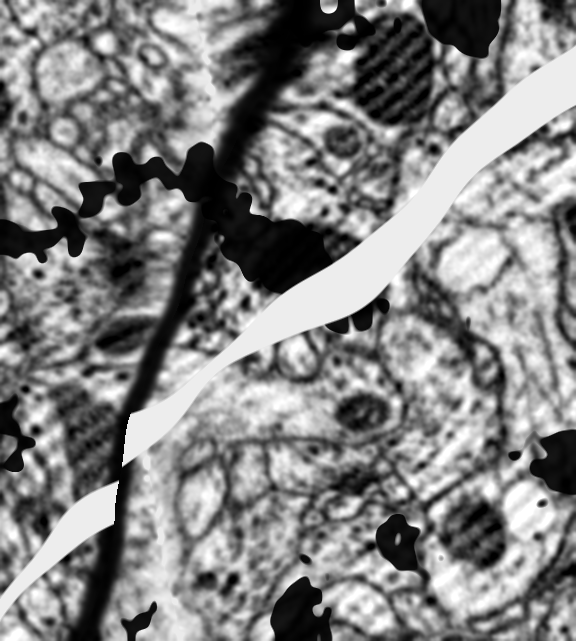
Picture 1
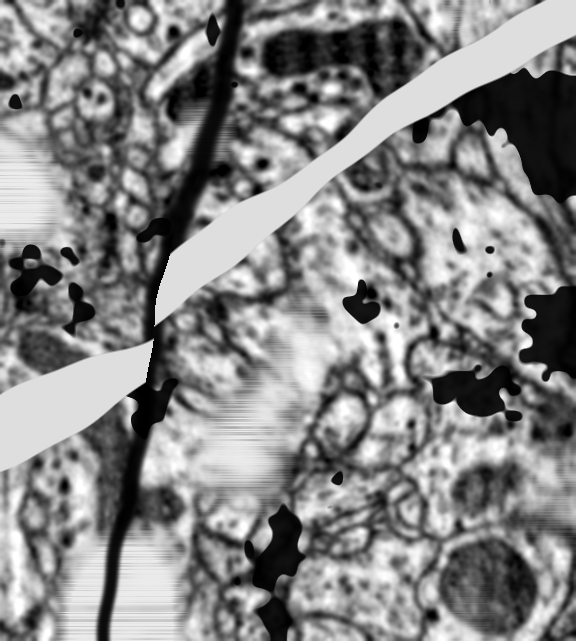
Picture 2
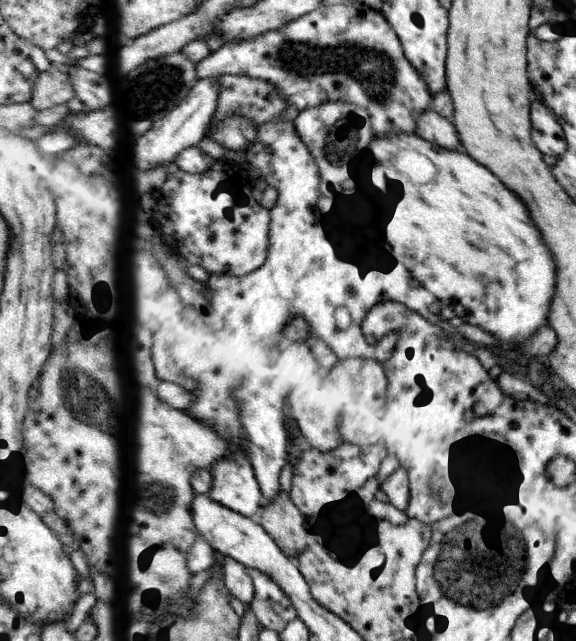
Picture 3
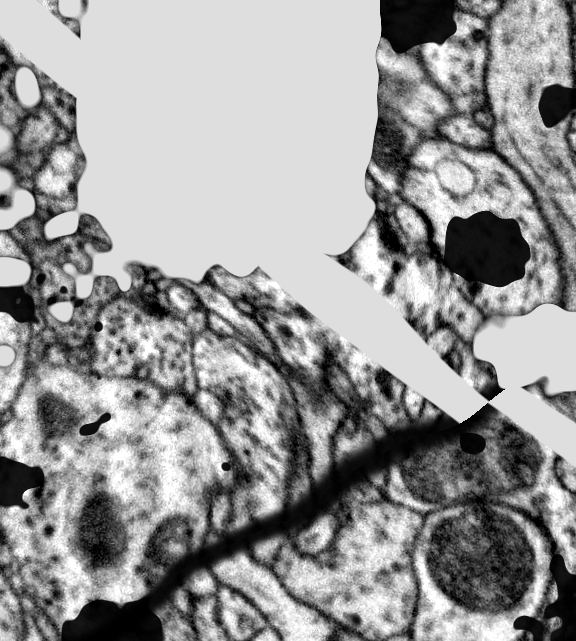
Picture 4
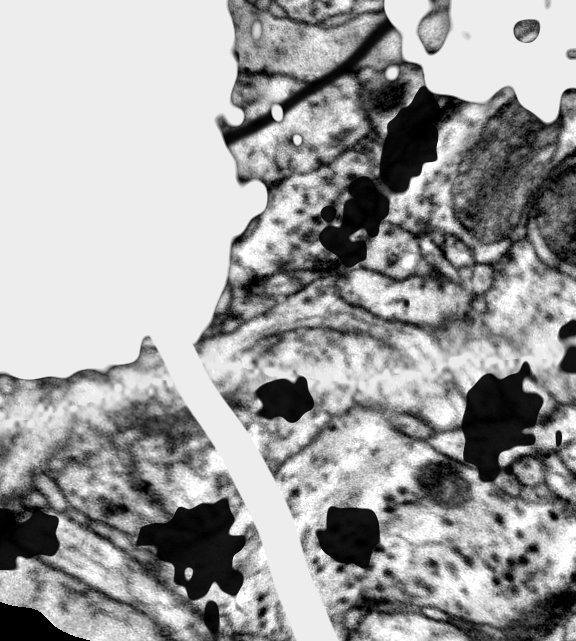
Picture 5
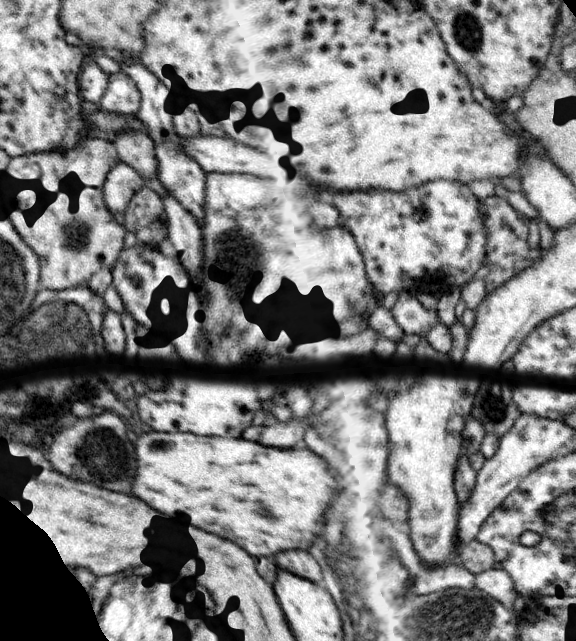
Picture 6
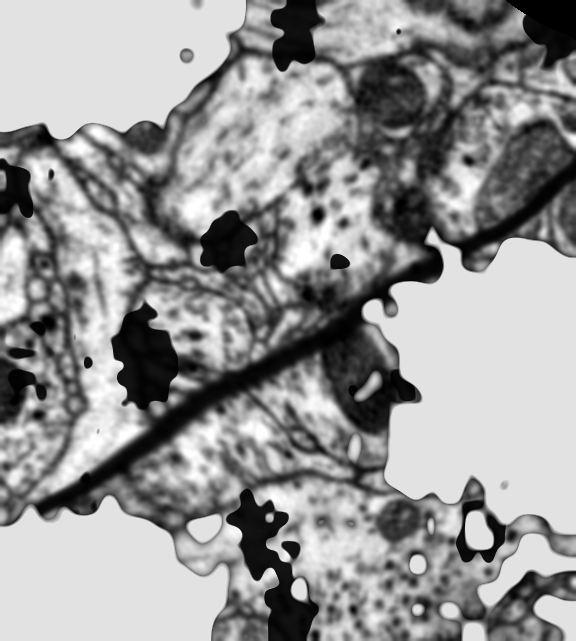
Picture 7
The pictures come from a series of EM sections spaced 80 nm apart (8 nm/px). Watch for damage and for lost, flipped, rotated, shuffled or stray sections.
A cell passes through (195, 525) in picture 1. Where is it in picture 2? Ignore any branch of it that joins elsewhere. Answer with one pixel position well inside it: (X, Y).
(241, 508)

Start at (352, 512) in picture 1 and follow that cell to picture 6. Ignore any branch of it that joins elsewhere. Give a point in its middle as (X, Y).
(121, 183)

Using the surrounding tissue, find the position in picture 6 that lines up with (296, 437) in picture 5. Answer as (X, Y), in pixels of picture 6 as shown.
(379, 211)

